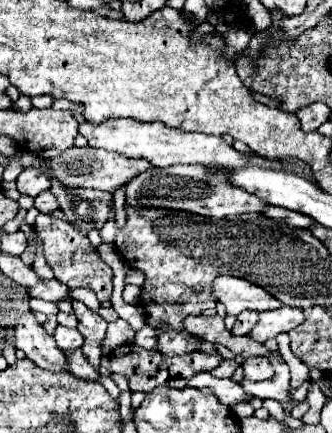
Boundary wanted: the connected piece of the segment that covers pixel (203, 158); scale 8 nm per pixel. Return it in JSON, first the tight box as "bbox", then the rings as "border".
{"bbox":[79,118,315,186],"border":[[[117,118],[107,120],[103,124],[91,124],[83,122],[79,126],[79,134],[89,140],[89,146],[103,148],[109,152],[125,154],[127,158],[145,158],[157,168],[167,168],[175,164],[201,164],[201,166],[217,166],[217,168],[241,168],[241,166],[261,166],[269,170],[285,170],[291,174],[301,174],[303,178],[309,178],[315,186],[315,178],[301,160],[297,158],[285,158],[285,160],[269,160],[261,158],[257,154],[243,154],[237,152],[233,146],[229,146],[221,136],[207,136],[199,132],[183,132],[179,128],[169,128],[163,122],[139,122],[135,118]]]}

